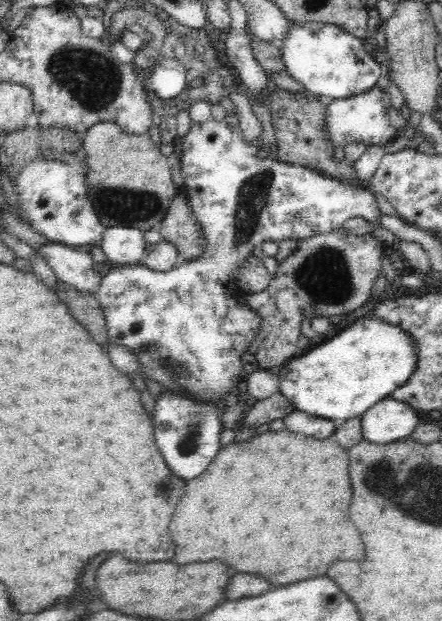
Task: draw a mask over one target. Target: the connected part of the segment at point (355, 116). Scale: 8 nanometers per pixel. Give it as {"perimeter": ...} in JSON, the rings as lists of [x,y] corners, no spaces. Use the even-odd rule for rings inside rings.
{"perimeter":[[[375,87],[371,91],[347,99],[330,99],[326,101],[323,125],[326,131],[326,140],[334,149],[344,149],[349,143],[362,143],[365,146],[383,146],[388,141],[395,139],[395,133],[405,127],[407,115],[393,111],[389,103],[389,94],[381,92]],[[390,112],[390,116],[385,116]]]}

